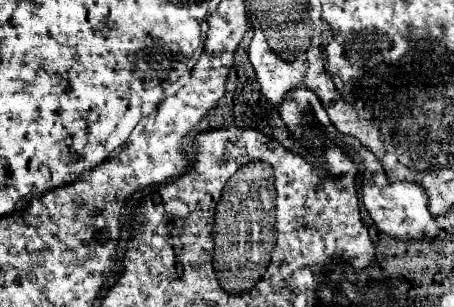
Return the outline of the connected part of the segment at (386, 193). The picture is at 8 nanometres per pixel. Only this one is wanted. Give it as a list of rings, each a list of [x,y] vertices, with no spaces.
[[[366,171],[362,179],[362,199],[370,217],[374,219],[376,227],[382,233],[398,241],[416,241],[416,239],[434,241],[436,239],[438,225],[428,211],[428,195],[422,185],[416,185],[412,181],[388,181],[384,171],[376,171],[376,173]]]

